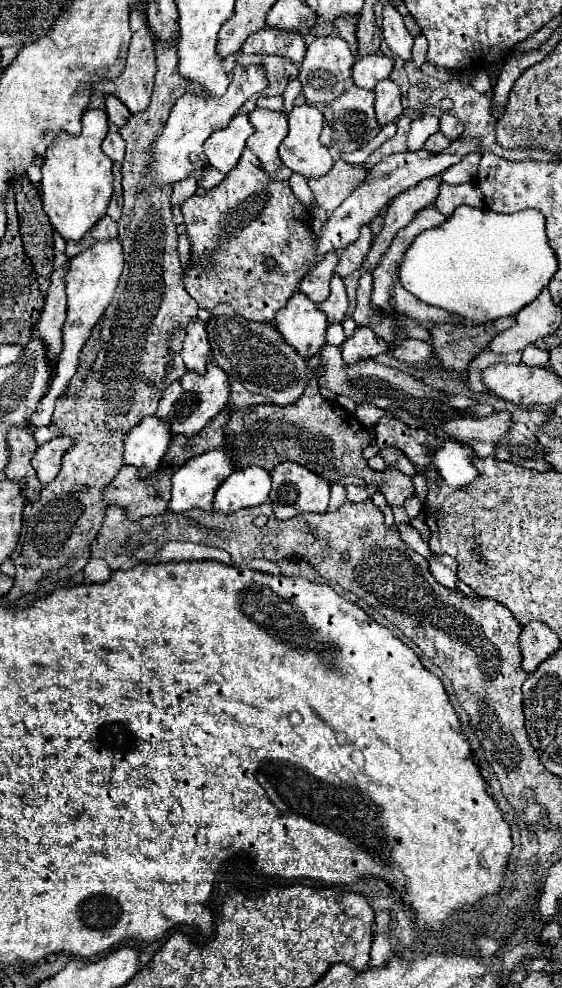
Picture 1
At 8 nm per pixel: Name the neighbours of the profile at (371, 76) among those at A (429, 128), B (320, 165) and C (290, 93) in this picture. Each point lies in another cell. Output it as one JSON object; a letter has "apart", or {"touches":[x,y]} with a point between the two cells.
{"A":"apart","B":"apart","C":"apart"}

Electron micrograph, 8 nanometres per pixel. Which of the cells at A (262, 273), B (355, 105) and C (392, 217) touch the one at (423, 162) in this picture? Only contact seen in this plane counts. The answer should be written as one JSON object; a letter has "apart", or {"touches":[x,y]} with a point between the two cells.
{"A":{"touches":[315,249]},"B":"apart","C":{"touches":[408,188]}}

